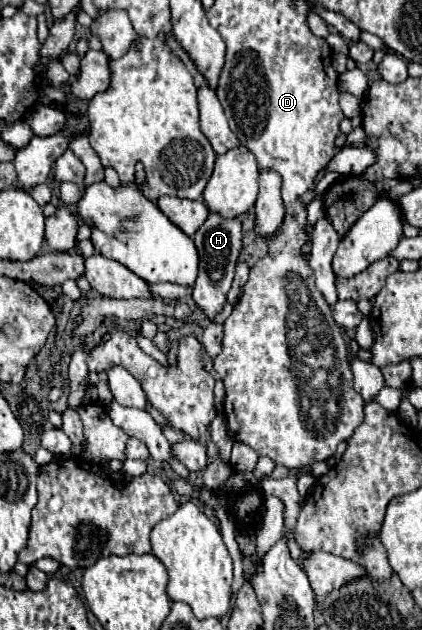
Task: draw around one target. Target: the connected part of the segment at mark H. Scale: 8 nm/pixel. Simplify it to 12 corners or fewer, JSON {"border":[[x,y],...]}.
{"border":[[210,213],[196,231],[192,299],[206,319],[228,301],[240,219]]}

